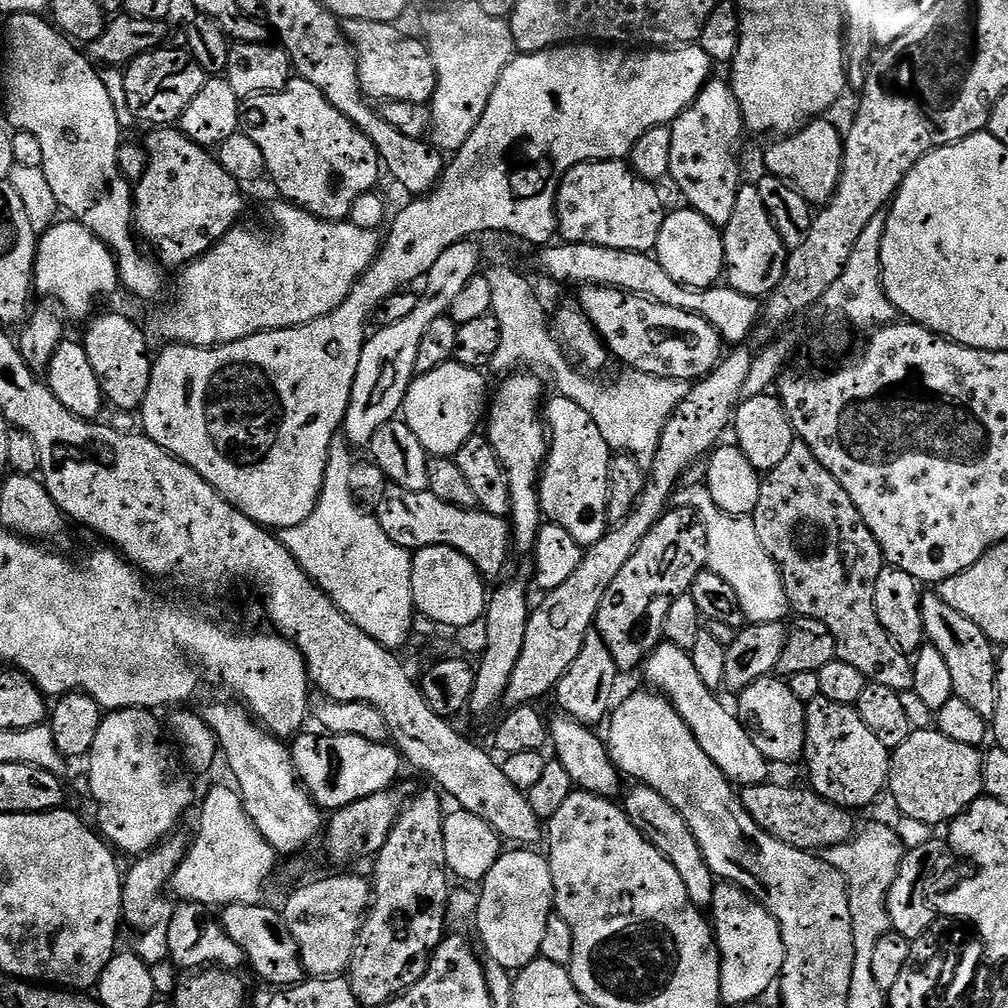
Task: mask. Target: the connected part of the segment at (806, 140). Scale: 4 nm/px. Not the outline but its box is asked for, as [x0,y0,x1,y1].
[763,118,844,206]

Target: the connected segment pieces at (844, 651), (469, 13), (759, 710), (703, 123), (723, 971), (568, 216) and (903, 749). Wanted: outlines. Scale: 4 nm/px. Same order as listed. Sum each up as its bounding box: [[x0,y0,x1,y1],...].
[[751,439,915,693],[424,2,517,154],[738,675,806,765],[670,78,746,226],[710,882,786,1005],[556,160,666,253],[887,728,984,825]]

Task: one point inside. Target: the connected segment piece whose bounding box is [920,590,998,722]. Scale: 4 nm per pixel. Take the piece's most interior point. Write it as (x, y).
(972, 658)

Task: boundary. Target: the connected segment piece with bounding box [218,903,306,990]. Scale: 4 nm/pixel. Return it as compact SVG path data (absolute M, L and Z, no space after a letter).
M225 904L219 913L221 926L230 934L230 938L244 951L247 967L252 967L273 989L291 988L305 979L304 963L300 961L300 951L294 942L288 925L279 911L264 908L258 904Z

